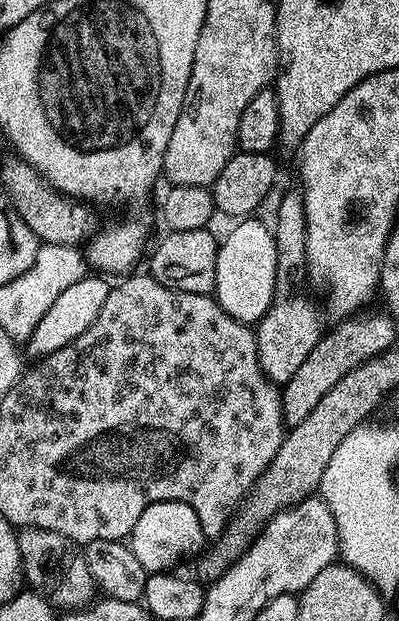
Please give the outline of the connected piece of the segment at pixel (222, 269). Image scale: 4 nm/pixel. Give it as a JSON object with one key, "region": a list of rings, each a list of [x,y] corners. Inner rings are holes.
{"region":[[[243,219],[227,233],[227,238],[219,241],[219,254],[217,255],[217,279],[215,280],[214,298],[219,305],[233,319],[244,323],[257,323],[271,305],[277,279],[277,247],[275,235],[270,228],[267,229],[259,219]]]}

